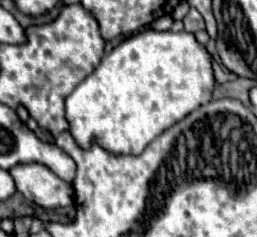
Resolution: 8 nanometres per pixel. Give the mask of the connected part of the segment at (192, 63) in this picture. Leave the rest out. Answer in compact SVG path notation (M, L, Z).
M148 28L118 44L102 58L100 66L74 88L66 98L66 118L72 136L84 148L88 148L90 140L96 138L100 146L112 154L140 154L166 128L180 122L180 118L188 116L192 110L208 104L212 100L214 84L212 56L192 32L156 32Z

